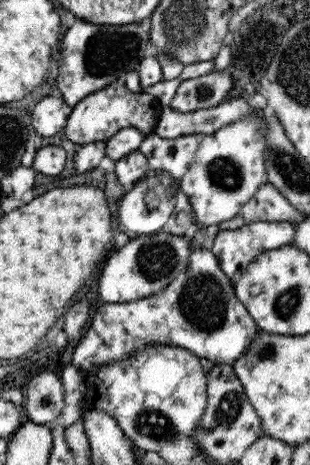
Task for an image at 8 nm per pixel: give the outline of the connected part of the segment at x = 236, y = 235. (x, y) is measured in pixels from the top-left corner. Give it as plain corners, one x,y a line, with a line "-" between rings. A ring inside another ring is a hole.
254,222
235,230
218,231
212,238
212,245
210,245
210,248
206,251
216,256
219,269
224,271
226,276
228,276
228,280
232,282
232,285
235,285
250,261
258,254
264,253
269,249
292,244
292,235
294,235
293,223

